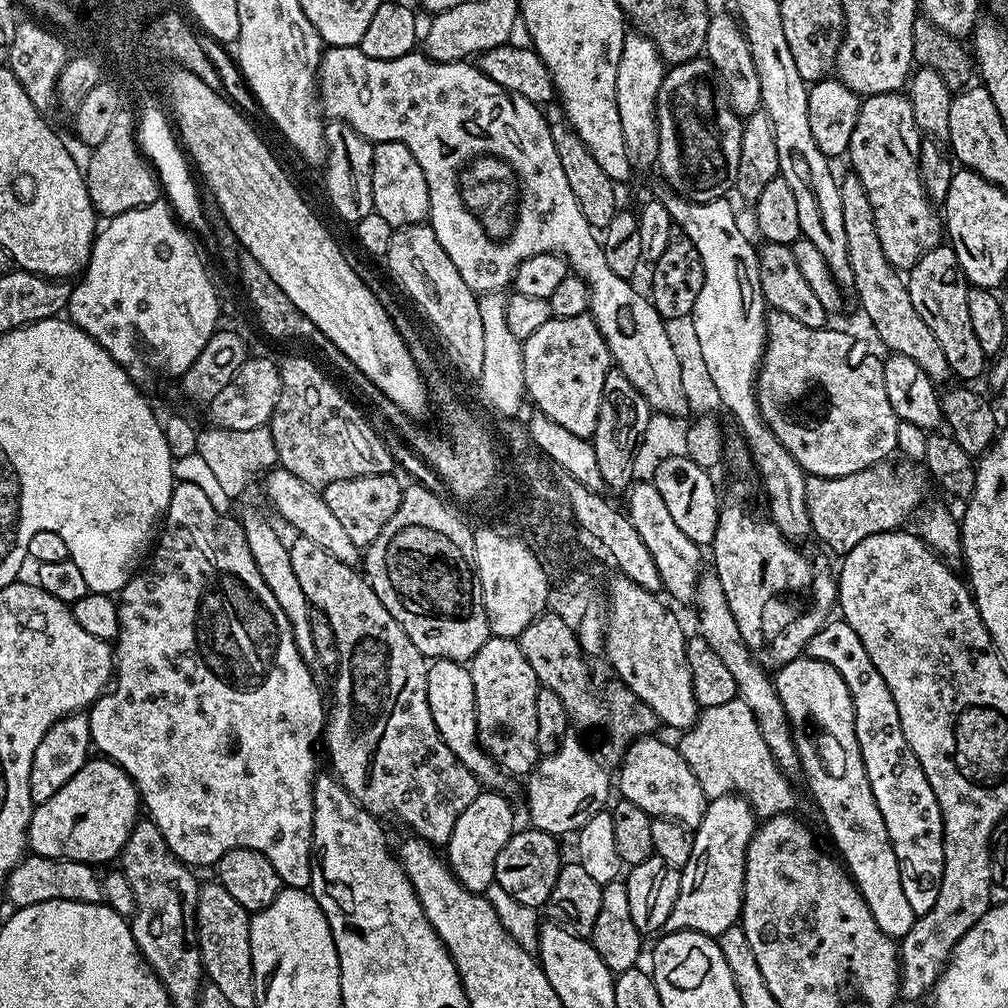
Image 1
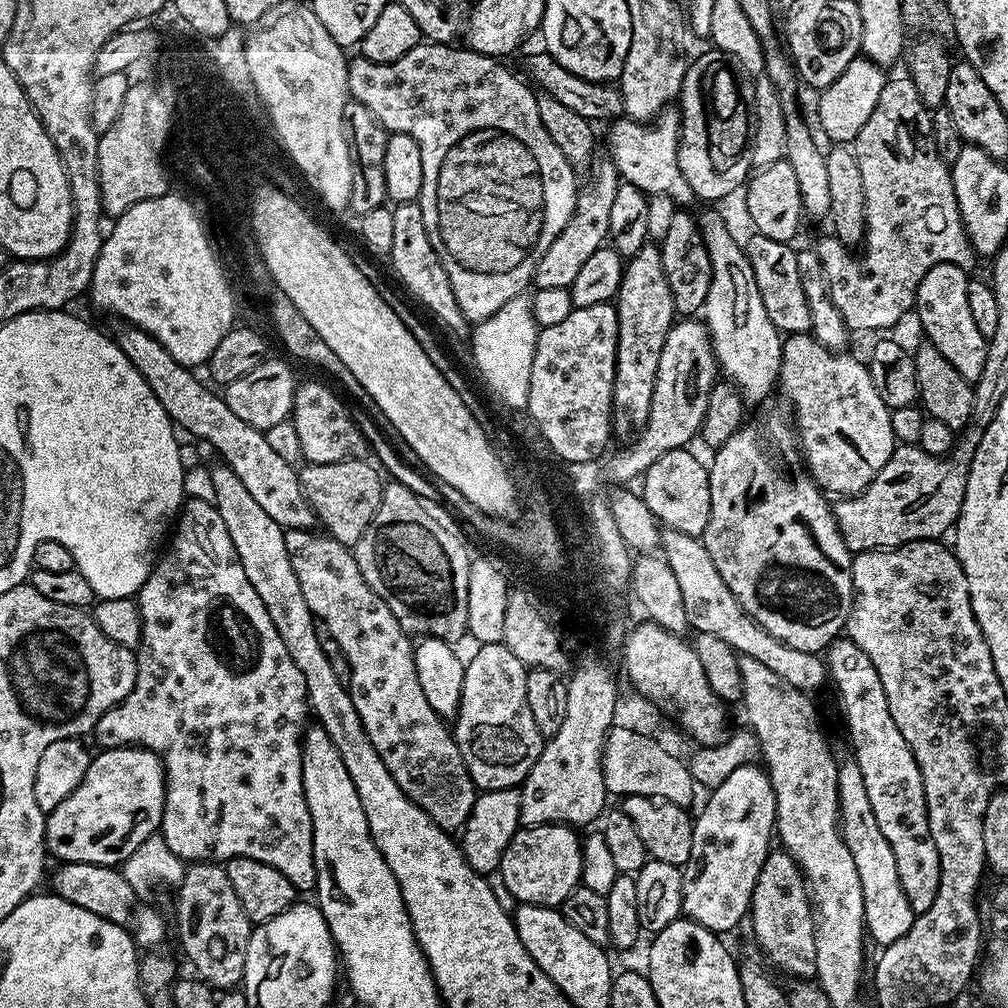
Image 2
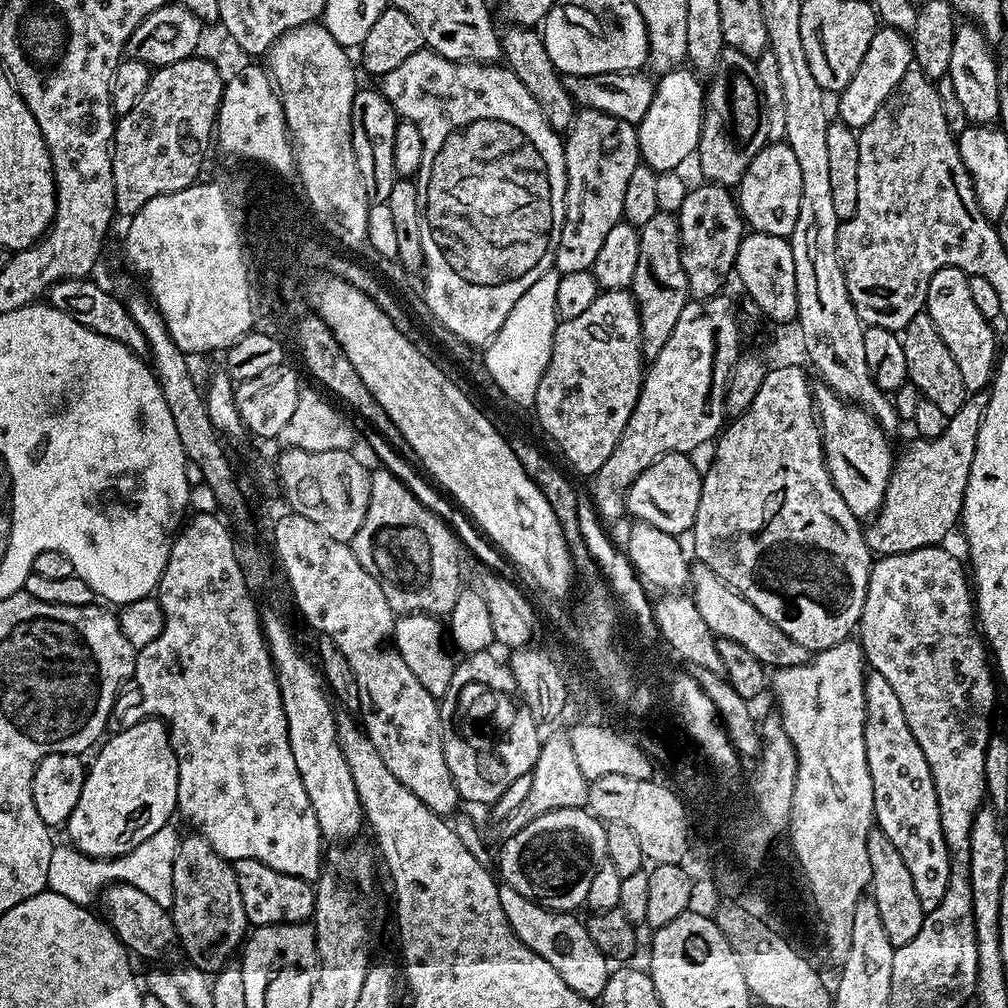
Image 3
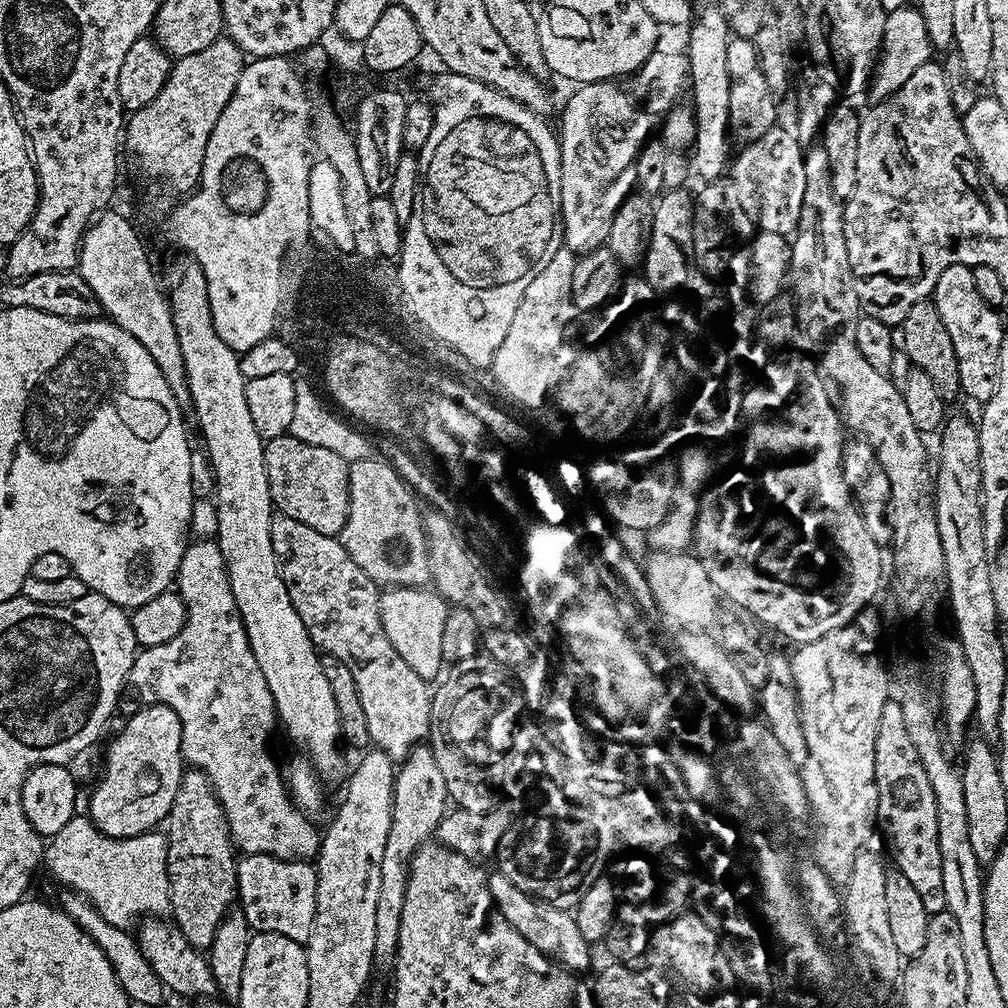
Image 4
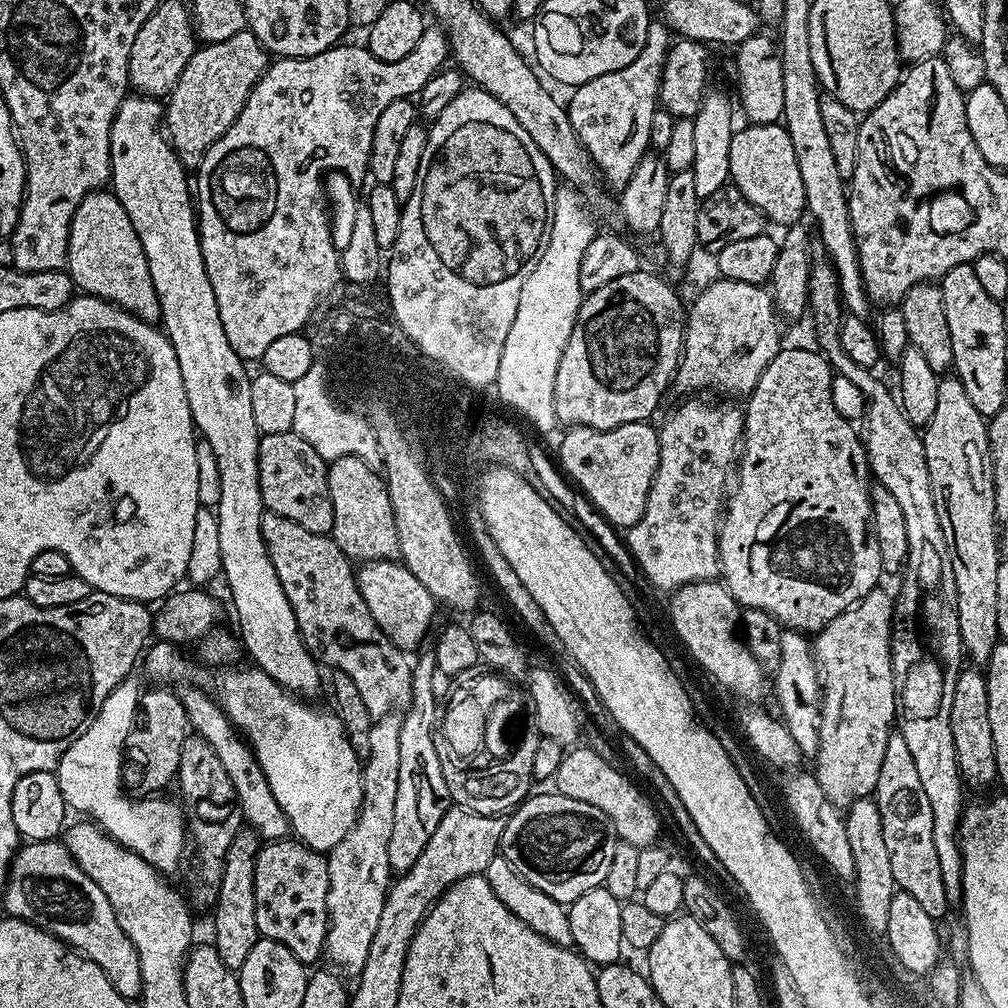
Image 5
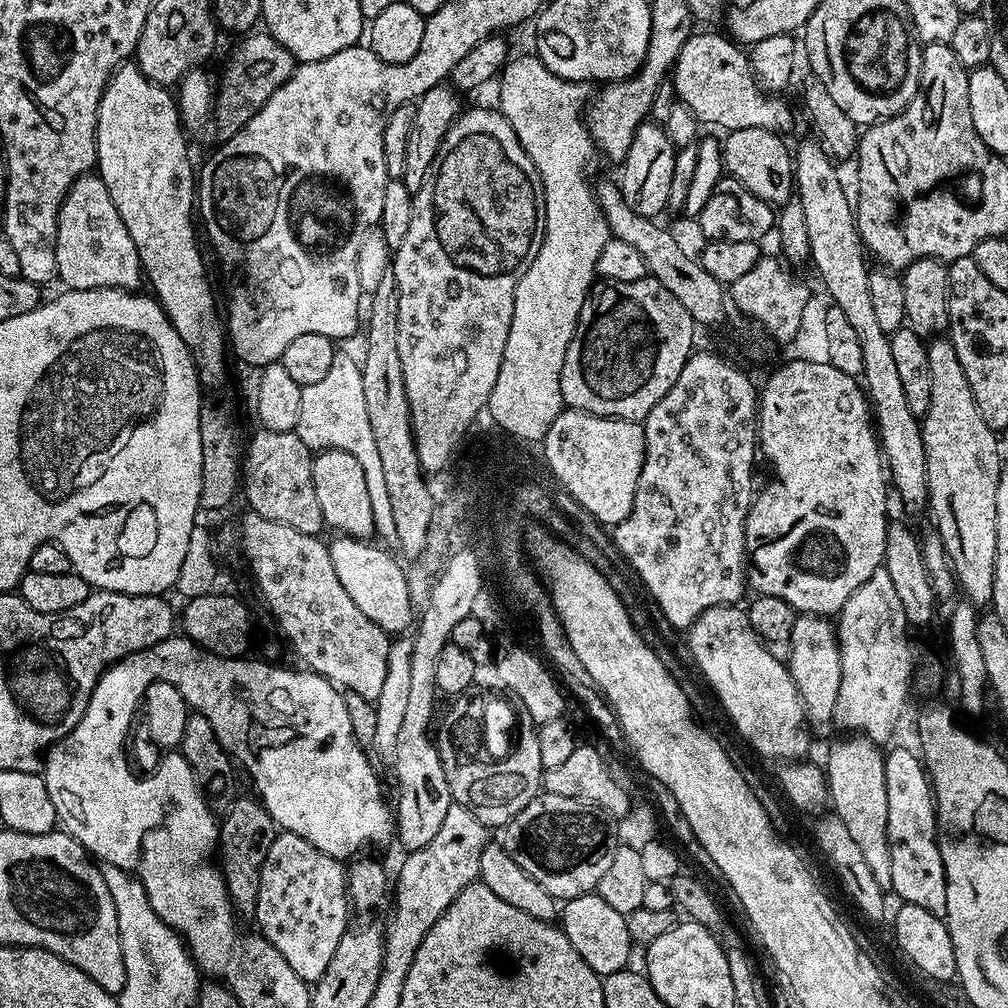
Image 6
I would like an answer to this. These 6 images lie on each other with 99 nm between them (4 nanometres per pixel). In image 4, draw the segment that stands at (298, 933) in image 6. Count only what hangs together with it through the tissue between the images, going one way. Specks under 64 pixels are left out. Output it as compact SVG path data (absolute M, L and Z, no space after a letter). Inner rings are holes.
M244 854L236 861L238 910L253 933L282 934L307 945L314 926L314 906L318 898L316 869L307 860L283 860L270 854Z

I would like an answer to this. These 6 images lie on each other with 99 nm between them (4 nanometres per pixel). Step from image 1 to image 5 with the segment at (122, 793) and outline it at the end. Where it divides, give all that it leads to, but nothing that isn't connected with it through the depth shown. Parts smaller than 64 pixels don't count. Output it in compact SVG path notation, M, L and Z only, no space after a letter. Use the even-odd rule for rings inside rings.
M152 686L139 699L139 715L142 719L132 729L124 743L129 753L140 752L136 760L140 765L132 772L132 784L136 788L144 787L148 794L160 794L164 787L176 779L178 758L182 754L182 742L190 735L188 715L184 709L184 701L179 695L175 696L168 686Z

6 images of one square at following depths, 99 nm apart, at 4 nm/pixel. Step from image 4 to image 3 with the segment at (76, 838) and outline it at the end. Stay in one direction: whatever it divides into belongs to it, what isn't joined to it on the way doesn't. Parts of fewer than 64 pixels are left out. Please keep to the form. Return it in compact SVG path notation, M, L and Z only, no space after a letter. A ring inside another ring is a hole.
M171 823L164 824L158 834L150 834L142 846L134 846L125 856L114 856L111 860L100 860L87 856L67 842L57 843L50 854L50 871L47 872L47 891L62 894L70 902L85 906L95 905L98 897L110 884L129 884L138 886L142 894L150 894L158 906L172 907L172 887L174 886L174 854L182 839L181 833L172 829Z

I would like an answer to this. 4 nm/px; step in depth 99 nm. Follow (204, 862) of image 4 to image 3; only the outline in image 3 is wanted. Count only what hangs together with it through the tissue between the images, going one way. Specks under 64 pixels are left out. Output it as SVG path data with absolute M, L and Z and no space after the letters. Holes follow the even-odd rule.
M198 834L183 837L174 854L172 921L179 947L188 955L187 963L215 974L237 955L250 925L238 891L235 867L216 853L214 846Z

